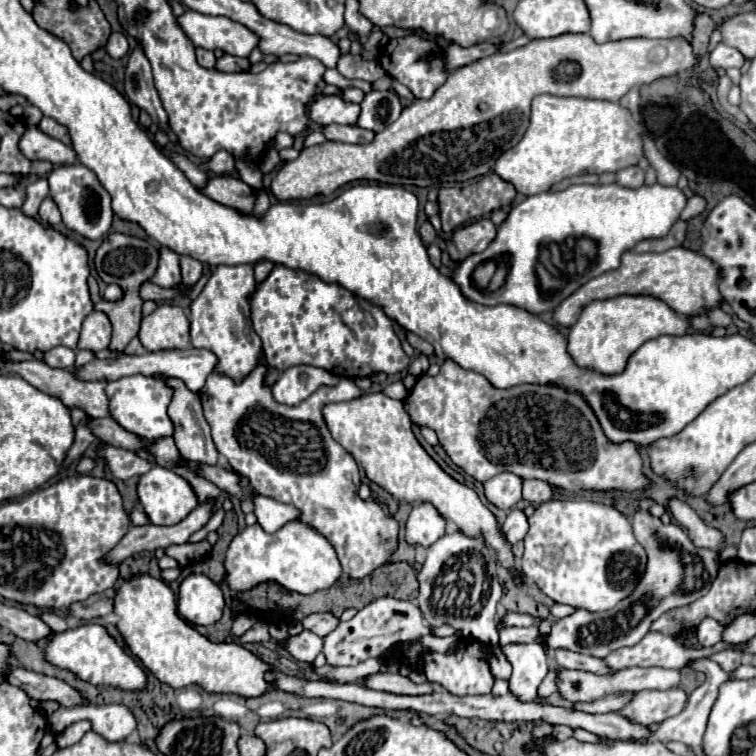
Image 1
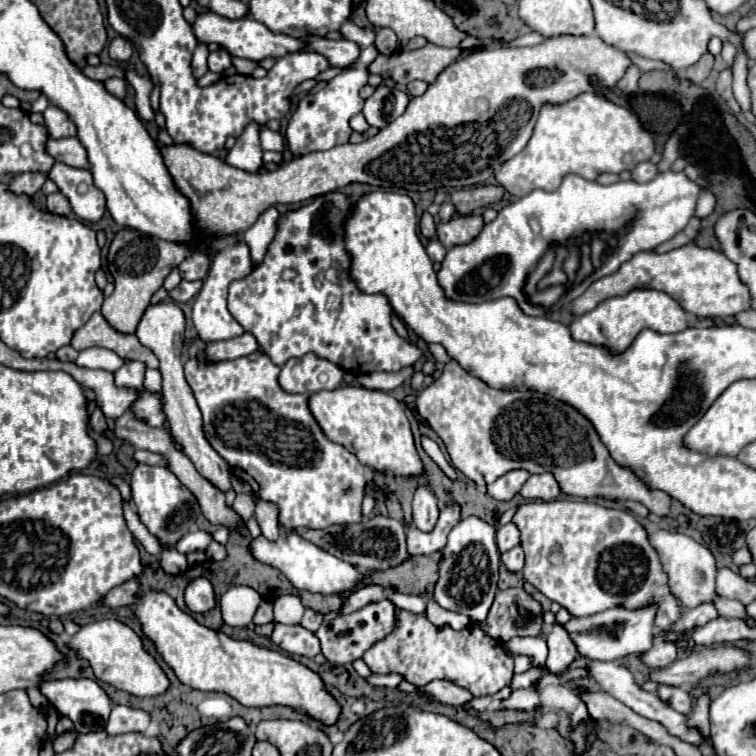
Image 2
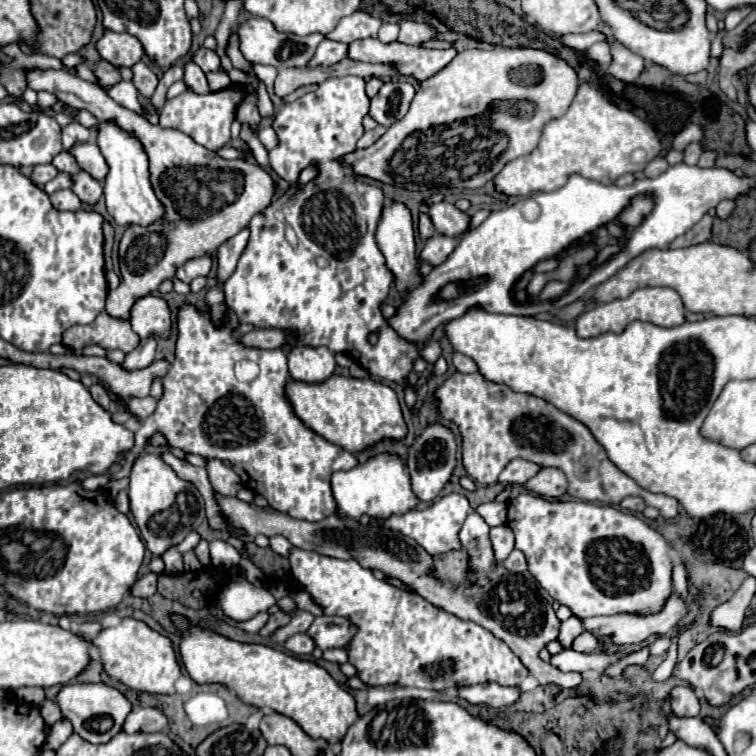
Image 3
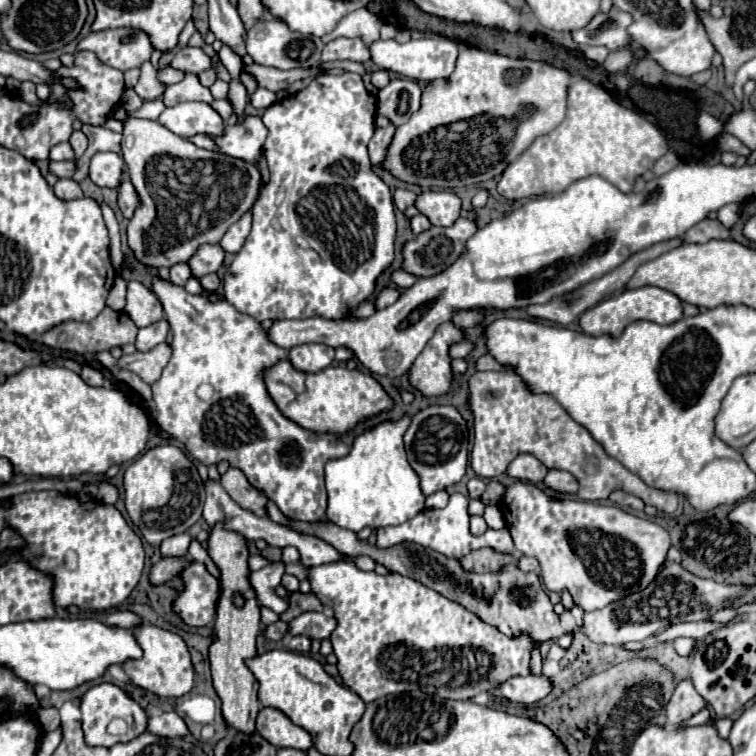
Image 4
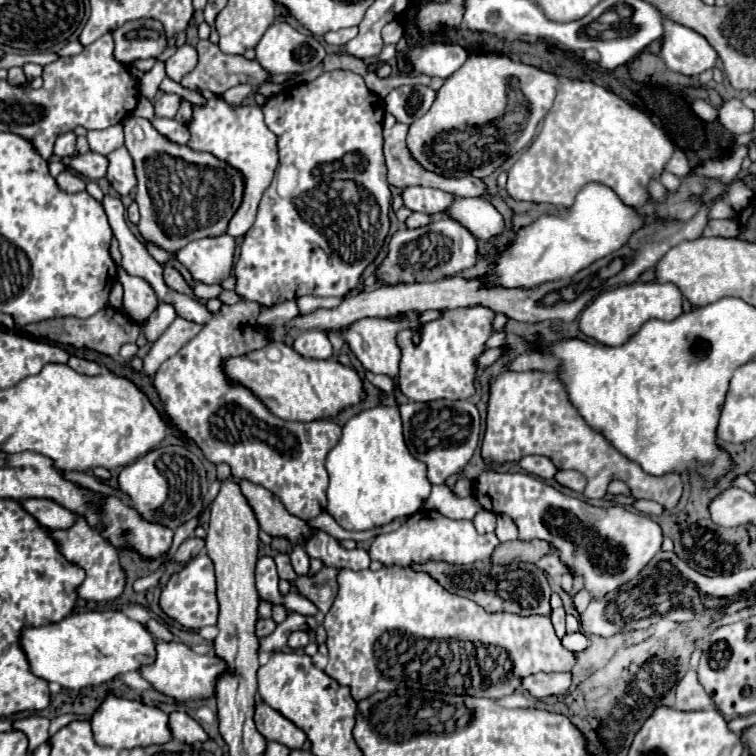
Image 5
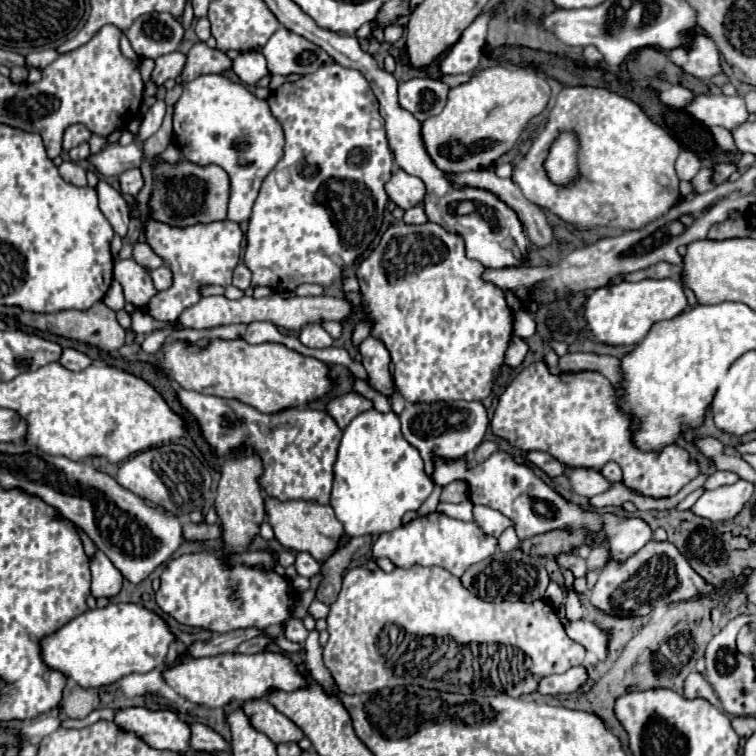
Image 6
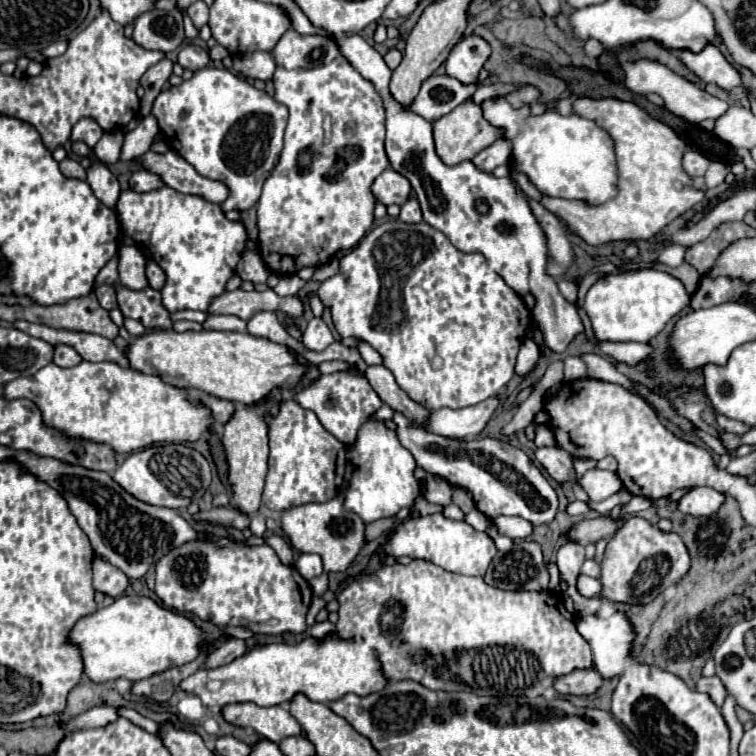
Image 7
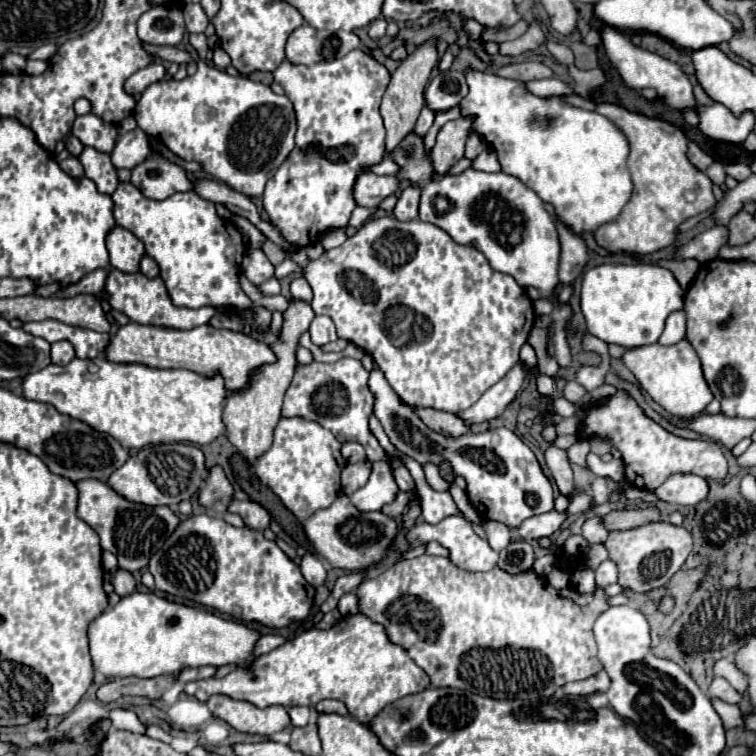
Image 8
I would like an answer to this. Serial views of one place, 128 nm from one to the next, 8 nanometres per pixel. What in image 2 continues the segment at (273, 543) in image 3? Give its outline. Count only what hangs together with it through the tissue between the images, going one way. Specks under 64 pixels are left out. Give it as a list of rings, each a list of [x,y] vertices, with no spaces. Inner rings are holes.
[[[258,500],[254,516],[258,518],[258,524],[262,528],[262,536],[268,538],[270,542],[276,542],[276,538],[280,538],[280,530],[278,530],[278,522],[276,522],[276,518],[278,518],[276,504]]]

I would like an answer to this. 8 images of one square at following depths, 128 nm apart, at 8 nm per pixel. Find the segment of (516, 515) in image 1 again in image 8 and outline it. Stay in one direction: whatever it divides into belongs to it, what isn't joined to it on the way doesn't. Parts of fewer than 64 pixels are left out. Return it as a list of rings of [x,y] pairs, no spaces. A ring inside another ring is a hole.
[[[448,516],[444,518],[440,524],[428,524],[428,522],[420,522],[416,528],[410,530],[408,534],[408,542],[412,546],[420,546],[420,544],[428,544],[428,542],[440,542],[442,546],[446,546],[450,550],[450,560],[462,568],[462,570],[470,570],[470,572],[486,572],[492,570],[498,562],[498,552],[494,552],[490,548],[490,544],[486,540],[482,540],[470,522],[466,522],[462,516]]]

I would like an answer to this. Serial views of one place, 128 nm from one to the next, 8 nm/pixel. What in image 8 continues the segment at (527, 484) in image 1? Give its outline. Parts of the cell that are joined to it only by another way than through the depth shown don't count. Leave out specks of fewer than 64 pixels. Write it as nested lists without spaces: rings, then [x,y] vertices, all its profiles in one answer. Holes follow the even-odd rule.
[[[596,478],[592,484],[592,496],[596,504],[606,504],[614,490],[614,482],[610,478]]]

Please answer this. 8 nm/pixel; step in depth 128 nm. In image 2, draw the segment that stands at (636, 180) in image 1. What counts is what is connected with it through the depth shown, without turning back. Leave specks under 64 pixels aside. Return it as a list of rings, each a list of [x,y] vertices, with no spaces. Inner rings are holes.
[[[642,162],[632,170],[632,178],[638,182],[648,182],[648,180],[656,178],[656,174],[658,174],[658,166],[652,162]]]

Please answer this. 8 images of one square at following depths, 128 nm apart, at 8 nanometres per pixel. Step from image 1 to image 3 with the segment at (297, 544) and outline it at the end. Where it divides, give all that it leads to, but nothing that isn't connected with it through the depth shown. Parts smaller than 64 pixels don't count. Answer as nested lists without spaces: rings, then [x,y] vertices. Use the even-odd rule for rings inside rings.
[[[292,548],[290,552],[290,568],[292,576],[300,582],[300,586],[310,592],[316,604],[324,610],[324,614],[346,616],[350,624],[356,628],[356,634],[346,646],[348,662],[356,668],[358,678],[366,686],[390,686],[398,684],[400,688],[424,688],[424,690],[448,690],[458,686],[474,686],[482,682],[498,682],[502,686],[518,686],[528,676],[526,666],[512,654],[504,640],[498,640],[490,630],[474,622],[464,622],[430,602],[424,602],[416,592],[402,590],[390,582],[378,580],[370,570],[362,568],[356,560],[338,560],[330,556],[322,556],[316,552]]]

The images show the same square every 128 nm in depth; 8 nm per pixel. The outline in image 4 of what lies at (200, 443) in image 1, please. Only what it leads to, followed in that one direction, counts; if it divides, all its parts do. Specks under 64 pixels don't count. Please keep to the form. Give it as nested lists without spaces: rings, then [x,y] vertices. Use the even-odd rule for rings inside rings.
[[[138,280],[128,282],[128,296],[126,296],[124,312],[134,320],[138,328],[154,324],[160,318],[164,318],[164,310],[156,294]],[[228,468],[226,474],[222,474],[224,490],[228,496],[244,510],[252,510],[256,516],[268,516],[268,496],[262,490],[256,490],[240,470]]]

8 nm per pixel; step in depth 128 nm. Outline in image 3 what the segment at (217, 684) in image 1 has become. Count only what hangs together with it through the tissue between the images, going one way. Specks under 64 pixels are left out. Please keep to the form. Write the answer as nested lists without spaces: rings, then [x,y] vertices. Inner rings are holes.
[[[174,616],[174,620],[184,636],[180,656],[194,682],[218,682],[234,688],[242,702],[256,708],[272,708],[274,712],[292,718],[310,738],[324,738],[332,746],[340,744],[346,730],[358,720],[354,696],[316,662],[300,660],[268,646],[228,640],[210,630],[188,626],[184,616]]]

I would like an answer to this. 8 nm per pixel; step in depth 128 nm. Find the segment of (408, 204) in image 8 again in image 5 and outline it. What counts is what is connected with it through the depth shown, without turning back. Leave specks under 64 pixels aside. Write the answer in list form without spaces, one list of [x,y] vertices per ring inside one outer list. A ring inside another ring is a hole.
[[[412,212],[406,220],[406,226],[408,228],[420,228],[420,226],[426,226],[430,222],[430,216],[424,214],[424,212]]]

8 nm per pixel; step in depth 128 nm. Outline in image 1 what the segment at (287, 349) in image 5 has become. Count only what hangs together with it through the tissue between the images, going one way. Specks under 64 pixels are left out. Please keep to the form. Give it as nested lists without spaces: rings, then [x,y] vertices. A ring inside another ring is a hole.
[[[368,392],[348,402],[332,402],[322,410],[332,438],[342,444],[356,462],[366,470],[366,476],[404,502],[430,502],[436,510],[456,522],[468,536],[482,536],[486,546],[496,552],[496,560],[516,576],[514,556],[506,538],[498,532],[494,514],[480,502],[478,494],[450,478],[420,446],[412,432],[412,420],[400,400],[388,398],[384,392]]]

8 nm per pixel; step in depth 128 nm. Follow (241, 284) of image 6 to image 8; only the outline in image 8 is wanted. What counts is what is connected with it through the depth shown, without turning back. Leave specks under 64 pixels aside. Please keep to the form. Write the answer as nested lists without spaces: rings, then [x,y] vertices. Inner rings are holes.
[[[250,250],[242,262],[242,274],[256,286],[274,276],[272,262],[264,256],[262,250]]]

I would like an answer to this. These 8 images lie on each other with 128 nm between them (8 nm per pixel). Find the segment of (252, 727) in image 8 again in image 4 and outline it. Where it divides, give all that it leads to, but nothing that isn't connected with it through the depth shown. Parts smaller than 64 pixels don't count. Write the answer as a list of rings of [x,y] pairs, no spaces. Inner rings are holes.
[[[262,708],[256,718],[256,732],[276,748],[298,748],[308,750],[312,746],[310,734],[292,724],[280,710]]]

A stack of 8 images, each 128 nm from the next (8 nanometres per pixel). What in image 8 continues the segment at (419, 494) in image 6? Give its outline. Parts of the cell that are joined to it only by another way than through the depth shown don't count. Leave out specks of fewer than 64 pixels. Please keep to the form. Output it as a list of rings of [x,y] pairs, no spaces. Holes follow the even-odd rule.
[[[374,462],[372,476],[366,486],[356,490],[350,496],[350,502],[360,510],[360,512],[370,512],[370,510],[380,510],[384,504],[390,504],[398,492],[398,486],[392,476],[392,468],[386,462]]]

